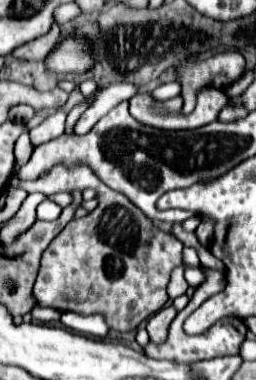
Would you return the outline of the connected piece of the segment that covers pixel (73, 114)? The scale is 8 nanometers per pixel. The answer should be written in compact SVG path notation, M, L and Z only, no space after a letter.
M86 100L84 104L78 104L78 106L74 106L72 110L70 110L70 114L68 114L68 120L66 120L66 132L72 132L72 126L74 126L74 122L80 118L80 114L88 108L88 104L90 104L90 100Z

